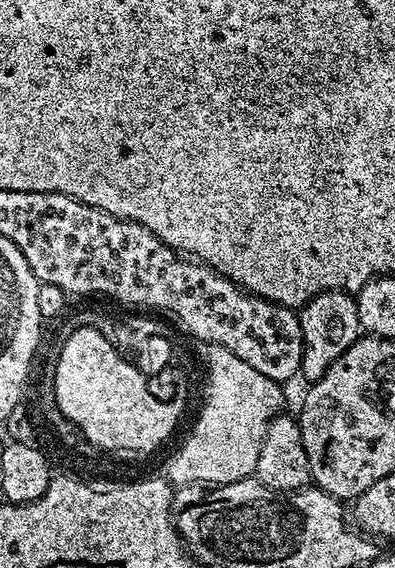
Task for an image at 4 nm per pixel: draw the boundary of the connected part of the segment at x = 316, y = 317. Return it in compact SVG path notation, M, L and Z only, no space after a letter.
M320 292L306 302L299 315L303 334L300 379L305 379L305 382L321 380L323 374L331 370L331 364L362 335L357 301L348 292Z

